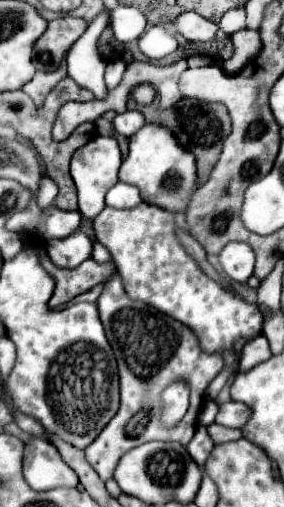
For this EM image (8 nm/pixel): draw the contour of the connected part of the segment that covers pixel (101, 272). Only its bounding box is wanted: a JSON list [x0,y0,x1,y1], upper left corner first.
[42,252,116,308]

